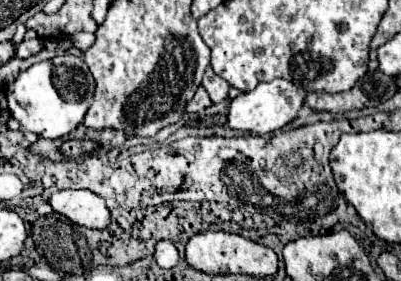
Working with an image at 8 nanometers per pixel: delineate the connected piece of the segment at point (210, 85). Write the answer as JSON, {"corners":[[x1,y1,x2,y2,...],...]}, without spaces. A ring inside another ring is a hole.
{"corners":[[212,67,206,69,204,79,202,79,202,85,204,85,204,89,208,91,212,103,220,103,220,101,224,101,224,99,228,97,228,91,230,91,228,83,226,83,222,77,218,77,218,75,212,71]]}

